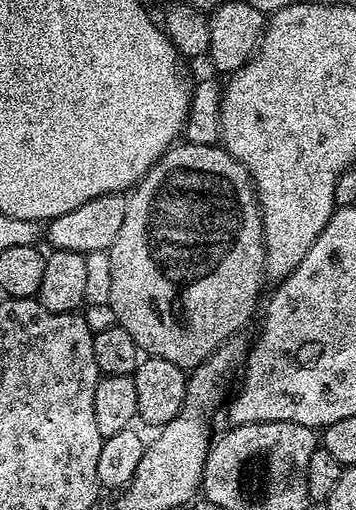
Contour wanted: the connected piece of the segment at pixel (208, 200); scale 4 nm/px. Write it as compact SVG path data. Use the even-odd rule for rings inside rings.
M179 142L168 148L167 153L147 171L146 176L127 196L123 225L117 238L113 238L113 246L109 249L109 271L113 274L113 287L109 290L109 298L113 314L116 315L115 323L128 332L133 342L137 342L140 353L165 358L165 362L173 362L184 370L194 370L199 364L205 363L221 345L244 331L242 328L250 322L255 307L257 312L261 304L259 291L262 290L263 284L265 285L263 213L259 211L259 201L247 167L237 162L237 158L230 156L222 146L215 144Z

